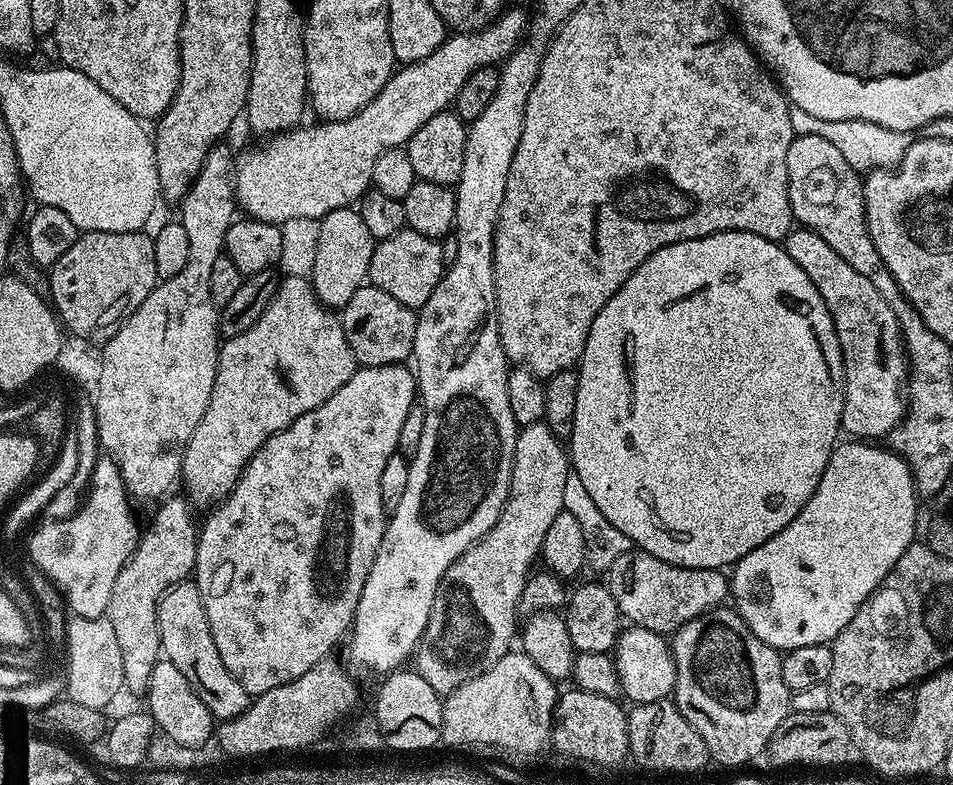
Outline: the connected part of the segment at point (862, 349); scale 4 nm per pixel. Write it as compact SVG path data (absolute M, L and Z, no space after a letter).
M803 226L793 227L792 231L784 237L782 246L802 270L806 270L806 278L814 282L818 294L822 294L822 302L826 302L826 310L830 310L830 318L834 322L834 330L838 334L838 346L842 350L844 363L844 405L842 406L841 429L849 432L849 437L859 438L864 442L876 442L887 437L889 432L895 430L904 419L906 411L905 384L910 375L910 365L904 350L904 338L900 334L900 323L890 310L886 298L874 290L874 282L865 278L842 258L842 254L834 254L830 245L818 234L814 234Z

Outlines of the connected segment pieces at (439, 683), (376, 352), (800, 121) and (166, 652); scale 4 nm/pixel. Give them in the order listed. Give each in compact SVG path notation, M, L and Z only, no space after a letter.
M525 424L517 431L514 462L512 463L512 485L508 501L492 529L474 546L470 546L452 563L450 570L440 583L440 591L434 598L426 630L414 653L414 671L422 674L430 686L441 694L454 691L458 686L470 682L478 674L490 670L498 658L505 656L518 636L518 613L522 590L540 555L540 547L546 538L546 530L554 518L564 511L566 478L570 475L570 456L562 445L561 437L549 430L548 425Z
M365 286L346 302L339 313L340 325L346 334L346 342L354 354L357 365L365 368L402 364L411 357L414 350L417 313L402 306L398 298L390 298L386 290Z
M790 107L790 126L796 136L817 136L826 138L826 142L831 142L854 166L854 170L861 174L867 174L873 170L891 170L899 168L906 150L918 138L916 132L906 130L890 130L886 126L878 126L874 122L865 120L839 120L830 122L826 118L814 118L814 114L806 114L806 110Z
M181 582L161 596L158 630L161 653L170 662L174 662L174 666L178 666L178 671L190 682L194 694L202 698L202 702L217 721L237 720L242 713L248 711L248 691L220 661L218 646L214 646L214 634L210 634L210 622L206 622L206 610L202 606L202 598L195 583Z

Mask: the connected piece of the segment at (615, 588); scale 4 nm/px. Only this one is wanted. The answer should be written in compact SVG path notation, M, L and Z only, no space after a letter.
M639 550L622 554L608 568L606 583L625 621L661 634L671 634L703 612L721 607L730 596L730 580L721 569L674 566Z

